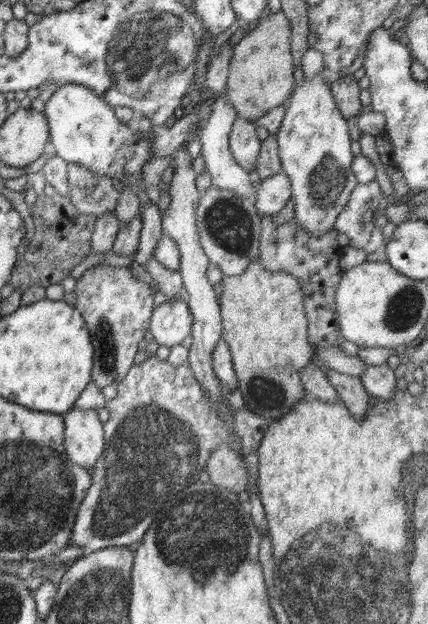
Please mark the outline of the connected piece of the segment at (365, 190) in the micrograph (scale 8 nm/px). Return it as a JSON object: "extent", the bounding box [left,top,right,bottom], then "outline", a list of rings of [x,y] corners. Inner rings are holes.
{"extent":[333,180,384,254],"outline":[[[376,180],[358,184],[352,190],[344,209],[338,214],[333,227],[348,236],[350,246],[367,254],[375,253],[384,241],[383,231],[372,223],[374,212],[382,198],[380,188]]]}

